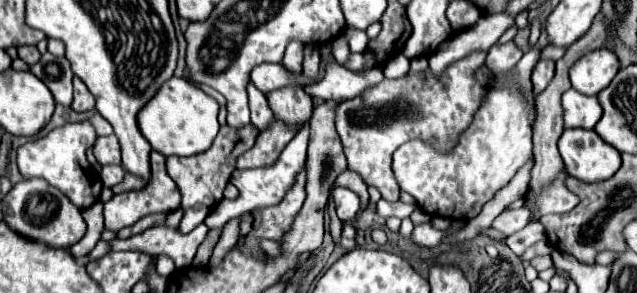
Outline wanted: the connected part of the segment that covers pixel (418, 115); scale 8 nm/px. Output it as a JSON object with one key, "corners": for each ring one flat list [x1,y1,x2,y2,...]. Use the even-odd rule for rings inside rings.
{"corners":[[473,51,467,57,451,63,439,77,429,69,395,79,393,105,385,99,383,107,367,107,361,97,341,101,337,107,337,133,345,147,349,169,361,175,367,187,375,187,381,199,397,201,399,187,391,171,393,153,407,141,421,139,439,153,451,151,459,135,469,127,475,111,485,99,487,87,475,79,475,71,485,63,487,51]]}

